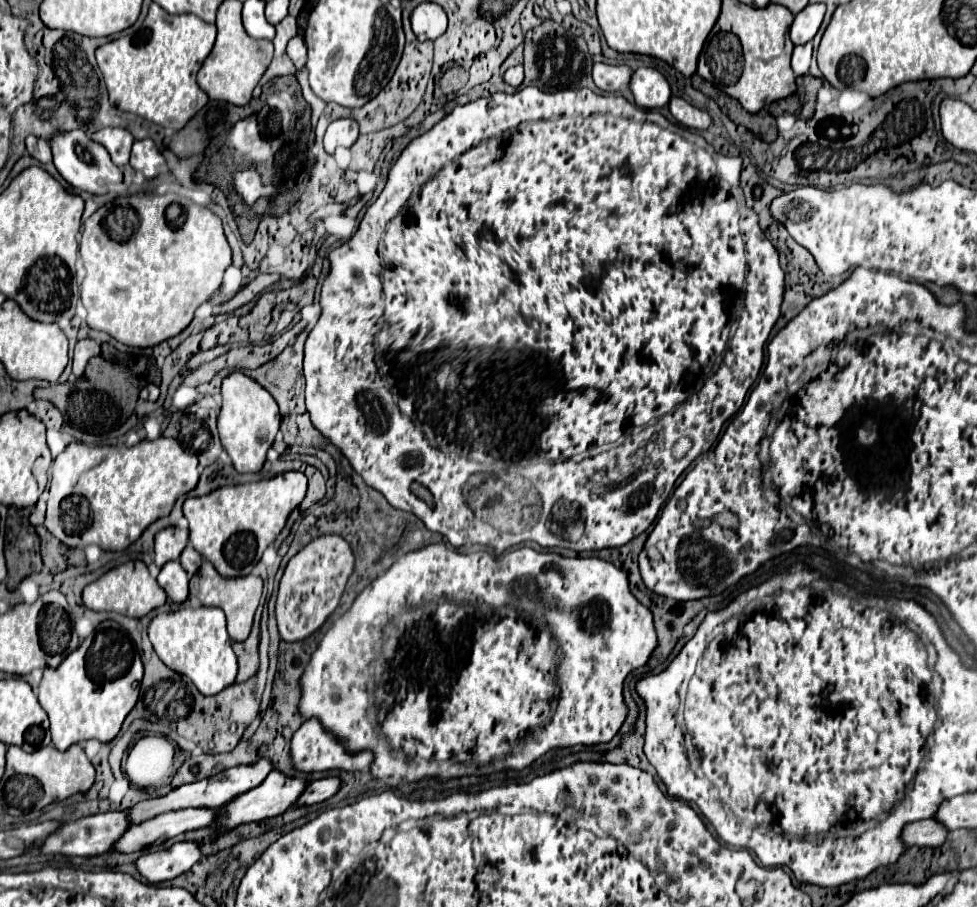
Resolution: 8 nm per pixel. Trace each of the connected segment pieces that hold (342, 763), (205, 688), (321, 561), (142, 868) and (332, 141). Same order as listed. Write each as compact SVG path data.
M307 719L299 731L295 731L295 735L291 737L291 747L289 747L289 755L291 755L291 765L301 771L301 773L315 773L315 771L333 771L333 769L341 769L341 771L367 771L371 765L371 753L369 751L361 751L361 753L347 753L343 749L343 745L331 737L331 733L323 731L321 723L317 719Z
M185 607L157 615L149 625L149 641L157 657L173 671L187 675L203 695L217 695L235 683L237 657L225 627L225 615L215 607Z
M319 535L285 565L277 593L277 625L285 641L301 641L317 631L339 605L345 583L355 567L351 545L341 535Z
M183 841L171 845L171 849L159 849L141 855L135 861L135 867L139 875L145 877L149 883L161 883L171 881L181 873L189 871L199 861L199 857L199 847L191 841Z
M337 119L333 121L323 137L323 147L327 153L335 153L335 149L341 147L351 147L359 137L359 125L353 119Z

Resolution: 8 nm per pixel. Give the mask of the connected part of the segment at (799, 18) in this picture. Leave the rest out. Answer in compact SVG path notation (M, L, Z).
M815 3L815 5L807 5L803 11L799 11L795 15L795 21L789 29L789 37L793 41L793 45L803 45L809 39L815 37L815 33L821 27L825 15L825 5L823 3Z

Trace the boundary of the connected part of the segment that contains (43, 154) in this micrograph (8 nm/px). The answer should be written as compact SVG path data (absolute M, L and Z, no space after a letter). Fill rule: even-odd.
M31 135L25 139L25 147L33 159L37 159L41 163L51 163L51 149L49 149L47 141Z

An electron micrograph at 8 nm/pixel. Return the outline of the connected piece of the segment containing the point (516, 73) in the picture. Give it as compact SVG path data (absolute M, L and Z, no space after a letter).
M515 65L515 67L509 67L503 75L505 83L513 85L513 87L519 87L523 83L523 65Z

